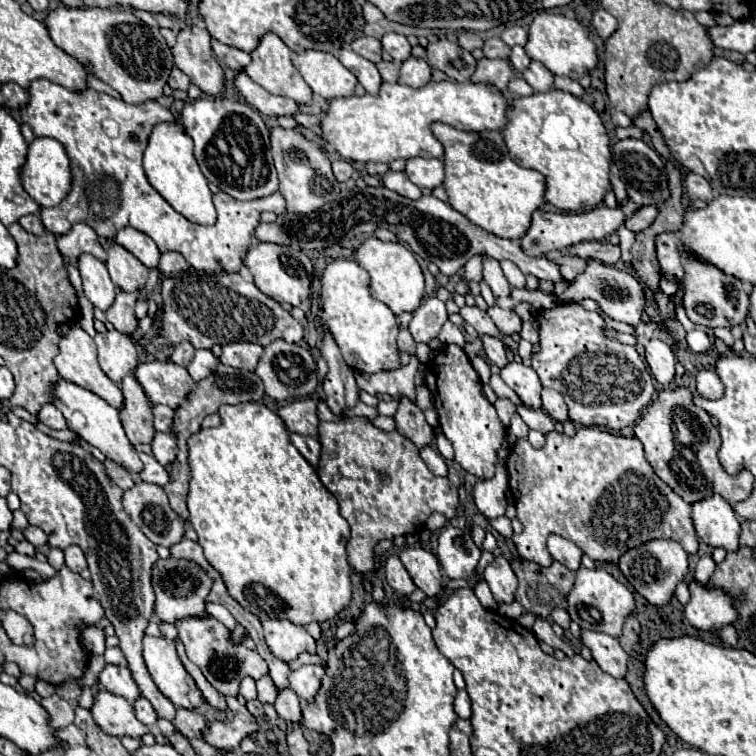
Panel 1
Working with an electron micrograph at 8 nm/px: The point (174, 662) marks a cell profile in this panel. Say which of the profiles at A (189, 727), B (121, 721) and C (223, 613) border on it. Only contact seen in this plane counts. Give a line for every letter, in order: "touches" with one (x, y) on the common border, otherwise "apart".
A: touches (186, 708)
B: apart
C: apart

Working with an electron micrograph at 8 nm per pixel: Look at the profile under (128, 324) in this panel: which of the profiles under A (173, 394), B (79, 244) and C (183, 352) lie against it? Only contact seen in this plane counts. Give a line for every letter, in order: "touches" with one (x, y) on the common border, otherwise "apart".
A: apart
B: apart
C: apart

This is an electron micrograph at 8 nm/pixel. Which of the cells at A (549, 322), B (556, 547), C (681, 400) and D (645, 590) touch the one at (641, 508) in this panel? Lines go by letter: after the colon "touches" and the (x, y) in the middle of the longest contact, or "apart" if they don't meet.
A: touches (599, 426)
B: touches (563, 537)
C: touches (657, 474)
D: touches (656, 539)

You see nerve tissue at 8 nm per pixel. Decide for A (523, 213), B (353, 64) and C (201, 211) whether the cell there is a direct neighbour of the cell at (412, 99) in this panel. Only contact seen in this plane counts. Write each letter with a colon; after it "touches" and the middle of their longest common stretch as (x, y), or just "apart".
A: touches (457, 129)
B: touches (375, 92)
C: apart

